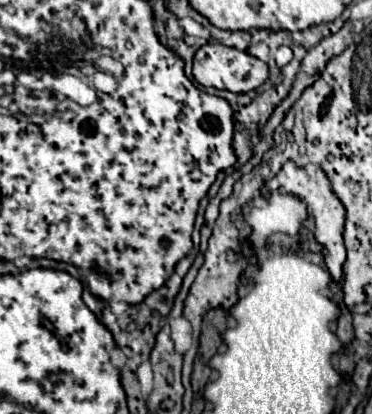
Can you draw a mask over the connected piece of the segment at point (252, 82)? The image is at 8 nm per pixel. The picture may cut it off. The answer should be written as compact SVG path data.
M215 42L204 44L196 52L192 74L200 86L214 86L220 90L244 94L244 92L256 90L260 84L264 84L264 80L268 78L268 66L262 60L258 60L246 52L240 52L236 48L228 48L228 46L222 46L222 44Z

